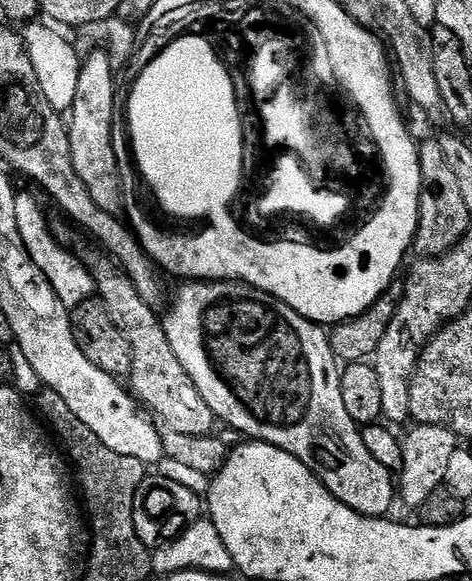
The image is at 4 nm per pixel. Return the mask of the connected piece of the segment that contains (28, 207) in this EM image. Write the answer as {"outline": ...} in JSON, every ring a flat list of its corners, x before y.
{"outline":[[19,192,16,196,16,227,20,239,24,239,24,247,32,263,36,263,40,271,44,271,44,279,52,283,52,291,56,291,60,303,64,303,66,309,73,311,77,305,95,296,94,277,91,276,89,269,79,258,77,261,70,254,71,250,67,246,61,245,56,240,51,224,46,223,46,213,42,210,41,203,30,193]]}

